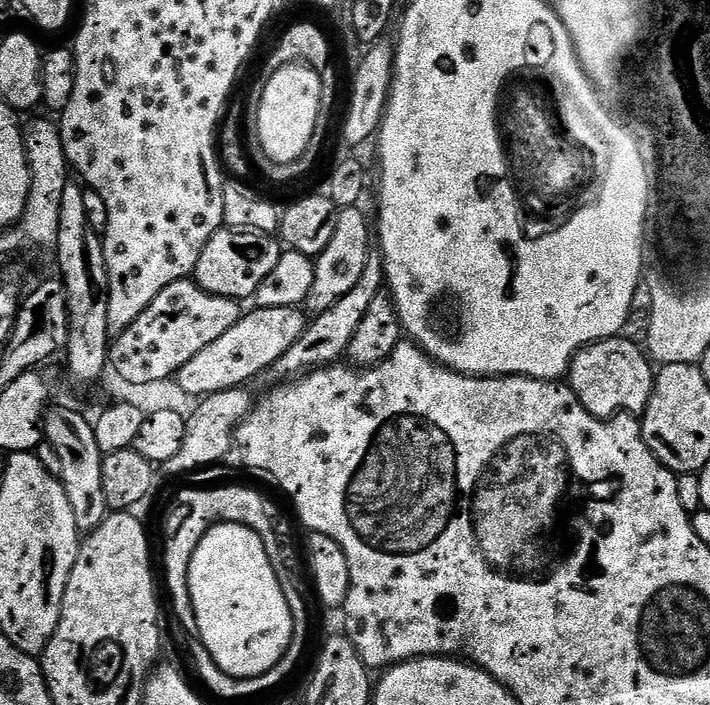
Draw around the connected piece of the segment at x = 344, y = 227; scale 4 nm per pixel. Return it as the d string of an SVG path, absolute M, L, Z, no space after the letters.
M359 207L339 209L334 226L334 238L330 238L330 246L326 246L326 250L322 250L322 254L314 260L316 277L314 286L310 286L310 294L306 301L309 313L312 311L312 314L319 314L330 311L334 302L338 302L338 298L342 298L342 294L347 294L358 283L358 278L362 278L362 270L366 270L374 236L373 233L372 236L368 233L368 220L360 211Z

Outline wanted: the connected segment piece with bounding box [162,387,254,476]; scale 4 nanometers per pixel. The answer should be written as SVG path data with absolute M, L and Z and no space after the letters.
M243 387L231 388L213 396L203 397L200 404L191 413L187 413L186 438L182 438L182 450L170 458L170 462L162 465L162 472L168 476L176 476L179 472L192 472L195 468L208 468L219 460L224 460L234 448L236 428L240 421L248 415L254 400L244 393Z

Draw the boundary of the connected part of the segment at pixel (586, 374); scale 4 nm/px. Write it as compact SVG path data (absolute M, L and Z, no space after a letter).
M623 335L612 336L608 340L595 340L593 344L581 348L572 357L566 377L582 406L586 406L590 414L602 421L621 414L643 413L652 397L653 379L653 365L641 345L638 346Z

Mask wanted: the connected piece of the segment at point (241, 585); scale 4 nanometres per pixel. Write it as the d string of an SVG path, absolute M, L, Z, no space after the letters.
M215 524L190 558L188 571L190 598L200 631L198 640L226 674L239 680L266 674L288 653L292 646L292 615L278 574L266 554L262 538L245 524Z

